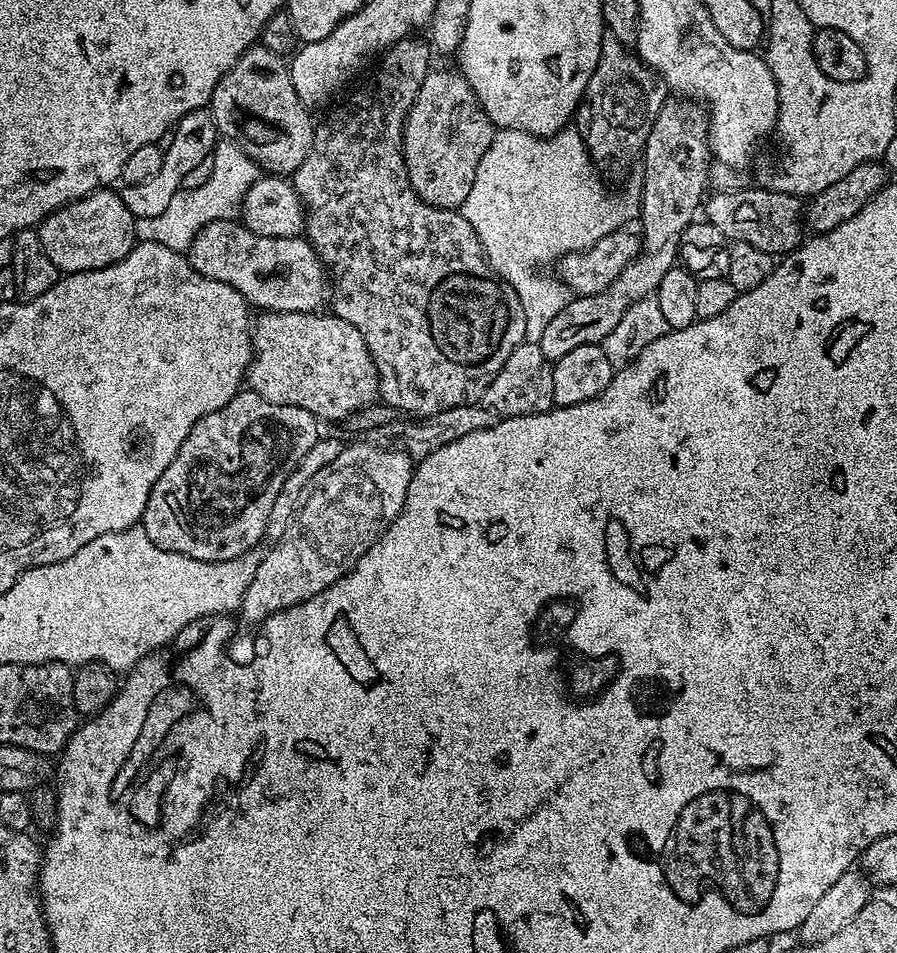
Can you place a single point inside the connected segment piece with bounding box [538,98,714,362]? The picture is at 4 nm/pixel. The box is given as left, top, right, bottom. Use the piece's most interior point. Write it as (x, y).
(677, 153)

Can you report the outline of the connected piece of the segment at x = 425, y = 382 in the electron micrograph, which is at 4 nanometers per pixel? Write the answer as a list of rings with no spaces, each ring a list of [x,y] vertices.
[[[405,38],[385,48],[379,57],[380,65],[373,70],[372,77],[361,88],[353,87],[347,93],[349,96],[337,108],[327,109],[328,117],[316,124],[314,142],[310,146],[310,154],[306,154],[306,162],[302,162],[302,166],[298,166],[298,170],[290,176],[301,202],[304,203],[306,239],[330,273],[331,311],[338,318],[350,322],[350,326],[354,326],[354,330],[362,334],[366,350],[370,350],[370,358],[374,362],[376,373],[380,376],[379,399],[389,409],[397,408],[400,411],[397,413],[407,414],[412,418],[442,414],[442,410],[450,410],[463,404],[478,404],[482,394],[486,394],[486,386],[494,382],[494,374],[502,370],[506,358],[510,358],[516,347],[526,340],[524,303],[518,298],[514,286],[510,286],[503,276],[496,275],[488,265],[488,257],[484,254],[482,242],[478,234],[474,234],[474,226],[466,222],[463,211],[430,206],[422,198],[418,198],[418,194],[410,186],[404,161],[404,123],[410,114],[410,106],[414,106],[418,90],[422,90],[422,82],[426,82],[430,71],[428,63],[434,58],[429,41],[424,38],[416,39]]]

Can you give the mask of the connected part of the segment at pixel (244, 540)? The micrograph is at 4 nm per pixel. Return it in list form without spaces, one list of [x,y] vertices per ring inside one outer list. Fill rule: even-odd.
[[[251,390],[237,392],[234,398],[230,398],[230,402],[226,402],[226,406],[222,406],[222,410],[214,410],[214,414],[206,414],[206,418],[198,421],[194,430],[190,430],[186,442],[182,442],[174,462],[170,462],[170,466],[166,466],[166,470],[162,470],[162,478],[158,478],[158,482],[154,482],[154,490],[150,490],[150,498],[146,502],[142,521],[143,530],[150,538],[150,542],[154,542],[154,546],[162,546],[162,550],[170,550],[174,554],[186,554],[190,558],[202,562],[226,562],[230,558],[238,558],[242,554],[253,551],[257,547],[256,543],[260,539],[262,541],[265,539],[270,510],[278,498],[278,490],[282,490],[282,486],[286,486],[286,478],[290,478],[290,474],[298,466],[298,462],[302,462],[302,458],[306,458],[310,446],[314,446],[314,442],[321,439],[322,431],[320,432],[319,427],[321,428],[321,425],[316,416],[310,414],[310,410],[302,410],[298,406],[278,406],[274,402],[266,402],[266,398],[262,398]]]

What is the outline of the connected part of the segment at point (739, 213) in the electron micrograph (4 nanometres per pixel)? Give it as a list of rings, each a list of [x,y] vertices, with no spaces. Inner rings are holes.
[[[771,186],[765,188],[736,188],[733,192],[716,192],[707,197],[702,208],[703,215],[709,224],[718,226],[722,234],[730,242],[750,242],[750,246],[758,246],[758,250],[766,250],[773,258],[783,258],[789,252],[800,247],[806,236],[806,224],[802,219],[801,197],[791,196],[789,192],[777,192]]]

